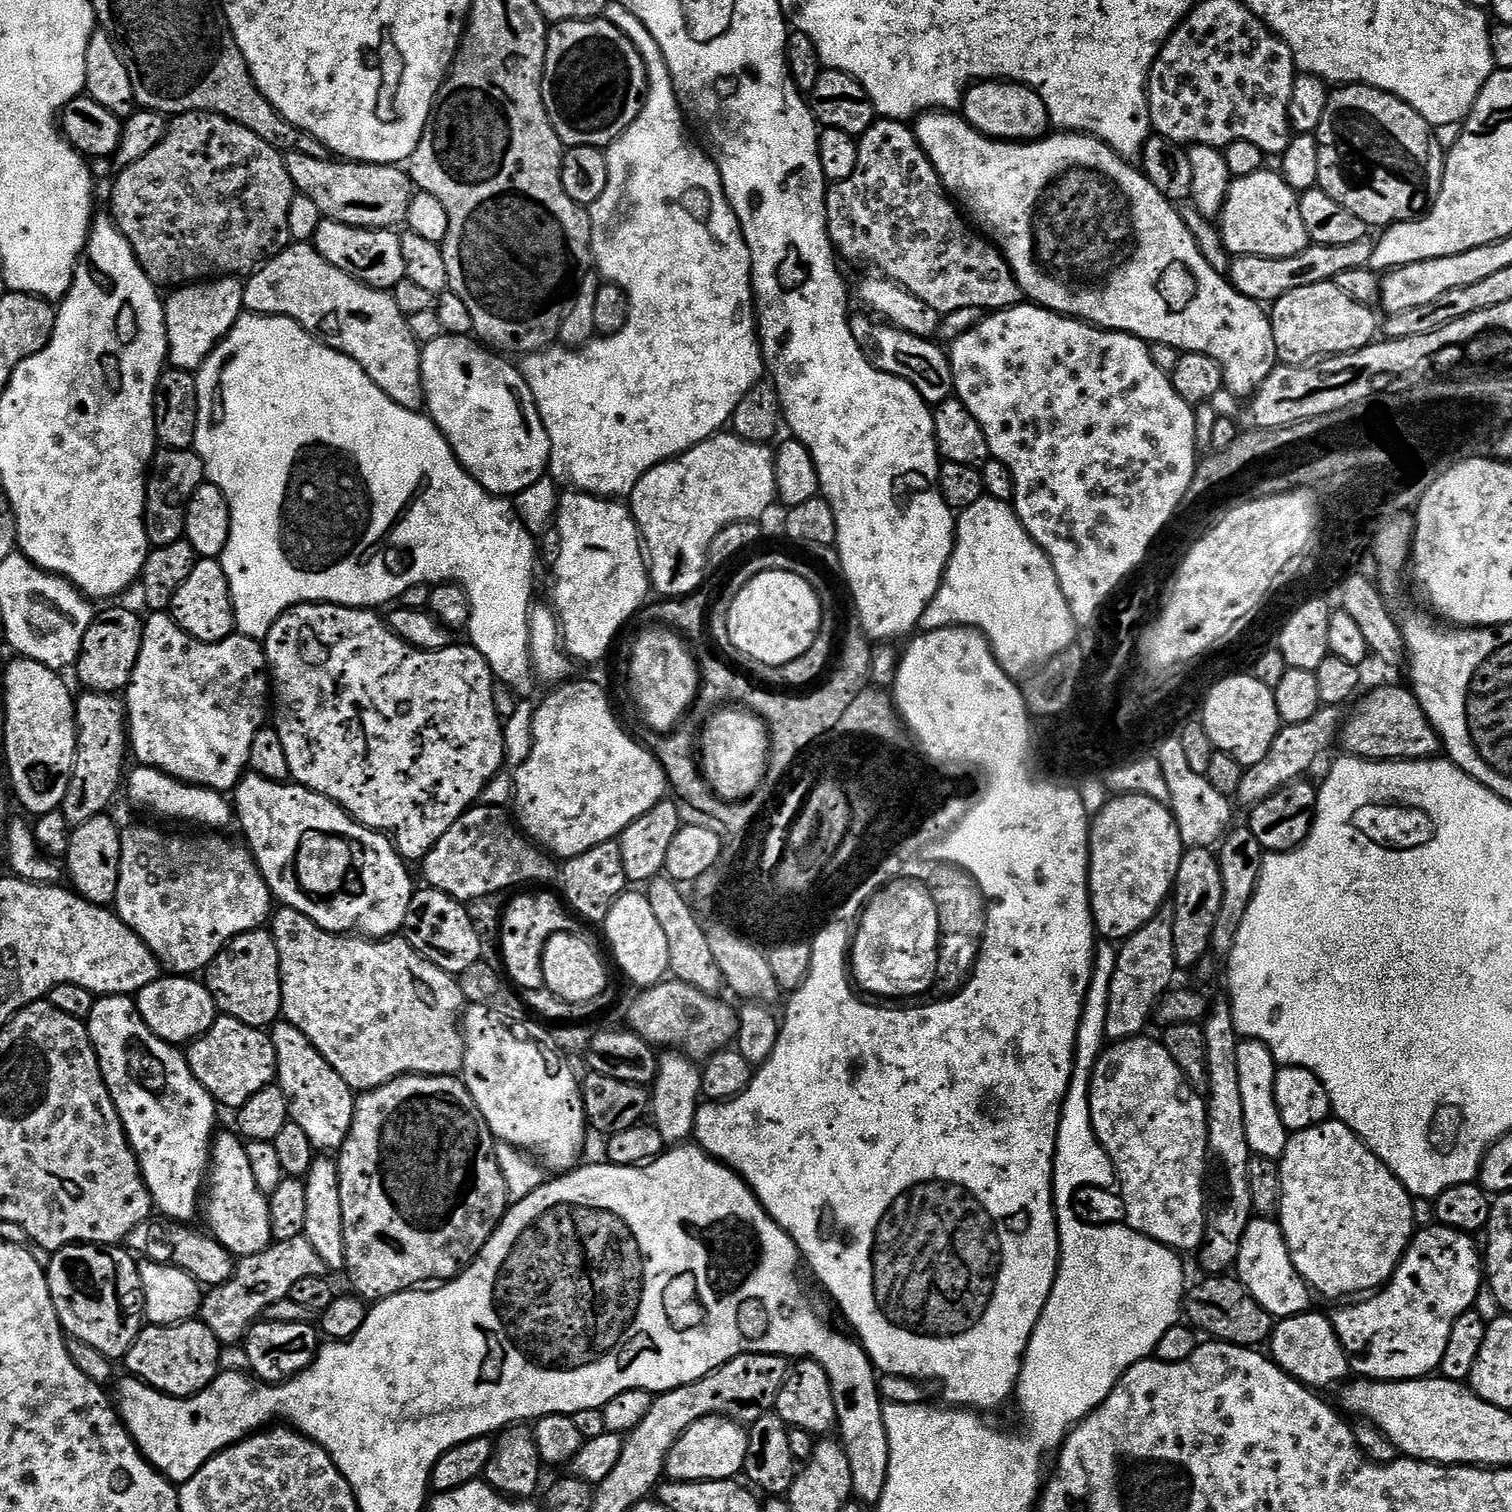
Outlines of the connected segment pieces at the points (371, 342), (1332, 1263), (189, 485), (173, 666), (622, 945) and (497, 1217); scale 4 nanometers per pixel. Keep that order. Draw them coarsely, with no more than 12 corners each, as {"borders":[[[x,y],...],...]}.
{"borders":[[[308,242],[247,277],[244,306],[425,407],[422,345],[393,293]],[[1342,1121],[1291,1133],[1278,1223],[1328,1300],[1389,1283],[1414,1197]],[[161,447],[148,474],[152,548],[185,539],[206,483],[199,451]],[[144,620],[133,747],[228,794],[265,727],[264,645]],[[643,891],[602,921],[617,966],[650,988],[669,975],[666,933]],[[456,1076],[356,1100],[339,1159],[361,1297],[455,1280],[510,1201]]]}

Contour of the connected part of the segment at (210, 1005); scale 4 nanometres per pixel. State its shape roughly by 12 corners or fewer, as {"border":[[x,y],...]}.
{"border":[[161,978],[135,997],[155,1036],[184,1046],[216,1025],[207,983]]}

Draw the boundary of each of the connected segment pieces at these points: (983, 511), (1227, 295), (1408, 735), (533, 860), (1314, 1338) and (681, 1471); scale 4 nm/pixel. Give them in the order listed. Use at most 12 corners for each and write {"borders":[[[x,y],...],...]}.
{"borders":[[[1009,501],[959,513],[919,627],[981,628],[1020,678],[1077,643]],[[921,115],[1039,307],[1278,367],[1272,318],[1108,140]],[[1411,687],[1374,689],[1342,728],[1362,760],[1426,760],[1442,739]],[[500,806],[463,812],[424,857],[455,900],[548,884],[553,857]],[[1315,1310],[1277,1319],[1270,1359],[1307,1388],[1349,1379],[1336,1325]],[[725,1416],[694,1422],[668,1451],[669,1481],[736,1480],[749,1433]]]}

